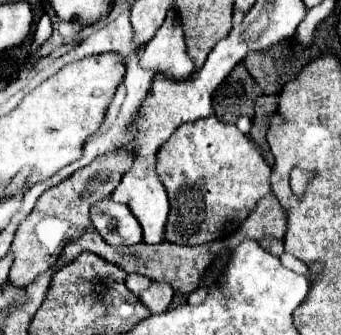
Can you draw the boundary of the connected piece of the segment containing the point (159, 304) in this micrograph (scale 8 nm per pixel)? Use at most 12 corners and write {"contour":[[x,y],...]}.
{"contour":[[152,283],[140,301],[152,313],[164,313],[174,291],[166,283]]}

